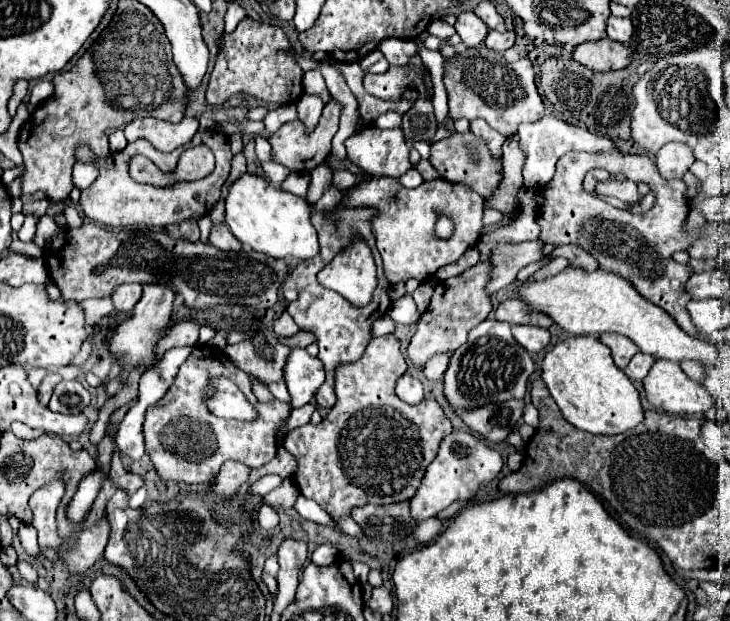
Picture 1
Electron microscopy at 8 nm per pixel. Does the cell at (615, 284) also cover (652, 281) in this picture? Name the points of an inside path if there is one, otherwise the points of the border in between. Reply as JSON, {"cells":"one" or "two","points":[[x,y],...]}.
{"cells":"two","points":[[599,266],[602,269],[614,271],[614,273],[619,273],[626,277],[626,279],[629,279],[642,297],[667,311],[690,337],[705,341]]}

